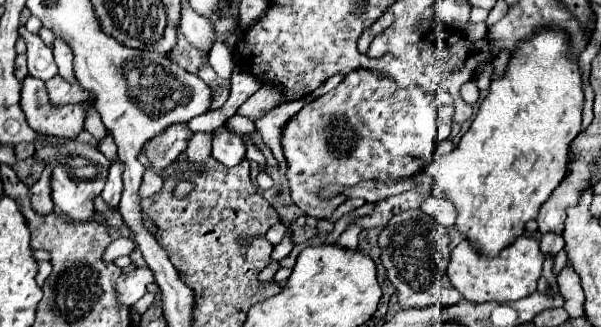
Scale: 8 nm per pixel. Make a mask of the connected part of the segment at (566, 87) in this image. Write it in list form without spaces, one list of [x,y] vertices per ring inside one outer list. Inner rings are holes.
[[[542,30],[522,42],[510,58],[506,76],[492,82],[488,96],[480,104],[478,116],[470,130],[460,138],[458,146],[450,154],[436,154],[434,162],[426,168],[434,176],[432,194],[450,200],[456,206],[458,218],[454,226],[478,254],[494,258],[500,250],[520,238],[526,222],[538,216],[540,206],[550,198],[552,190],[566,174],[566,152],[580,132],[584,106],[578,62],[566,58],[568,48],[568,36],[552,30]]]

